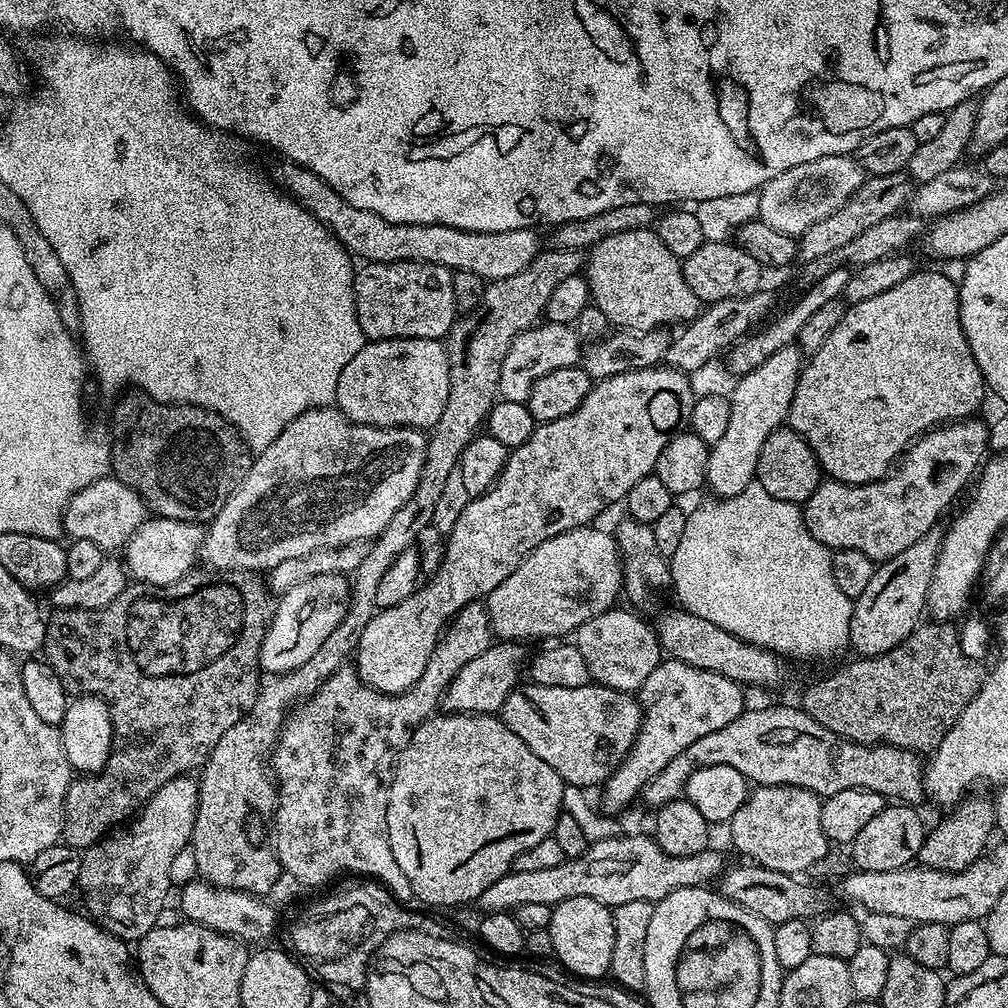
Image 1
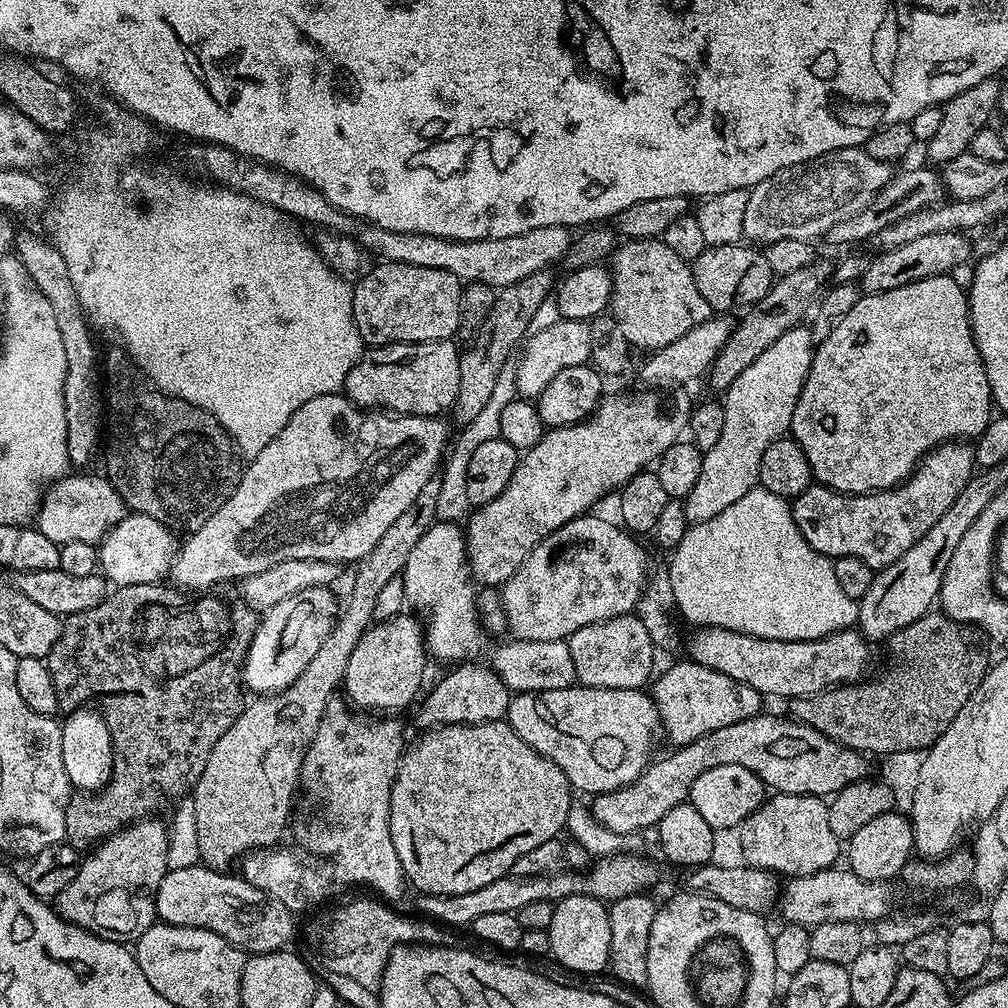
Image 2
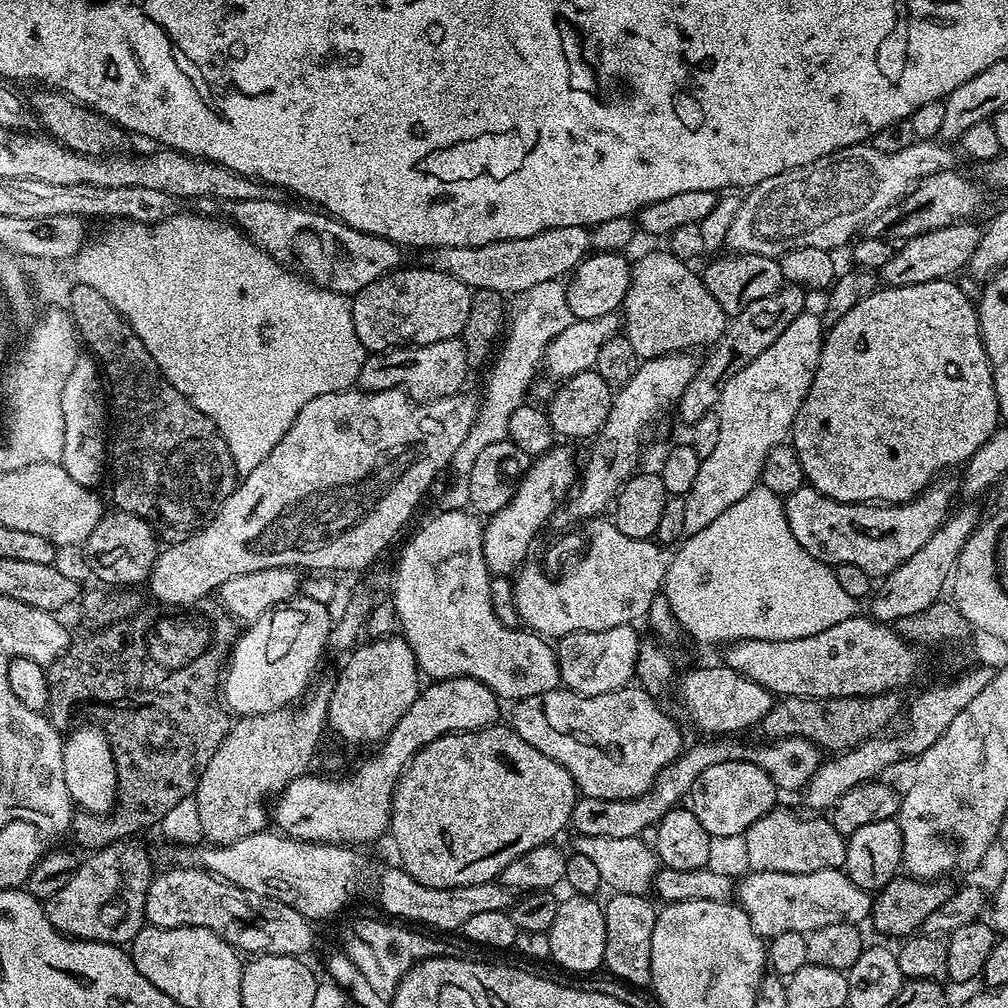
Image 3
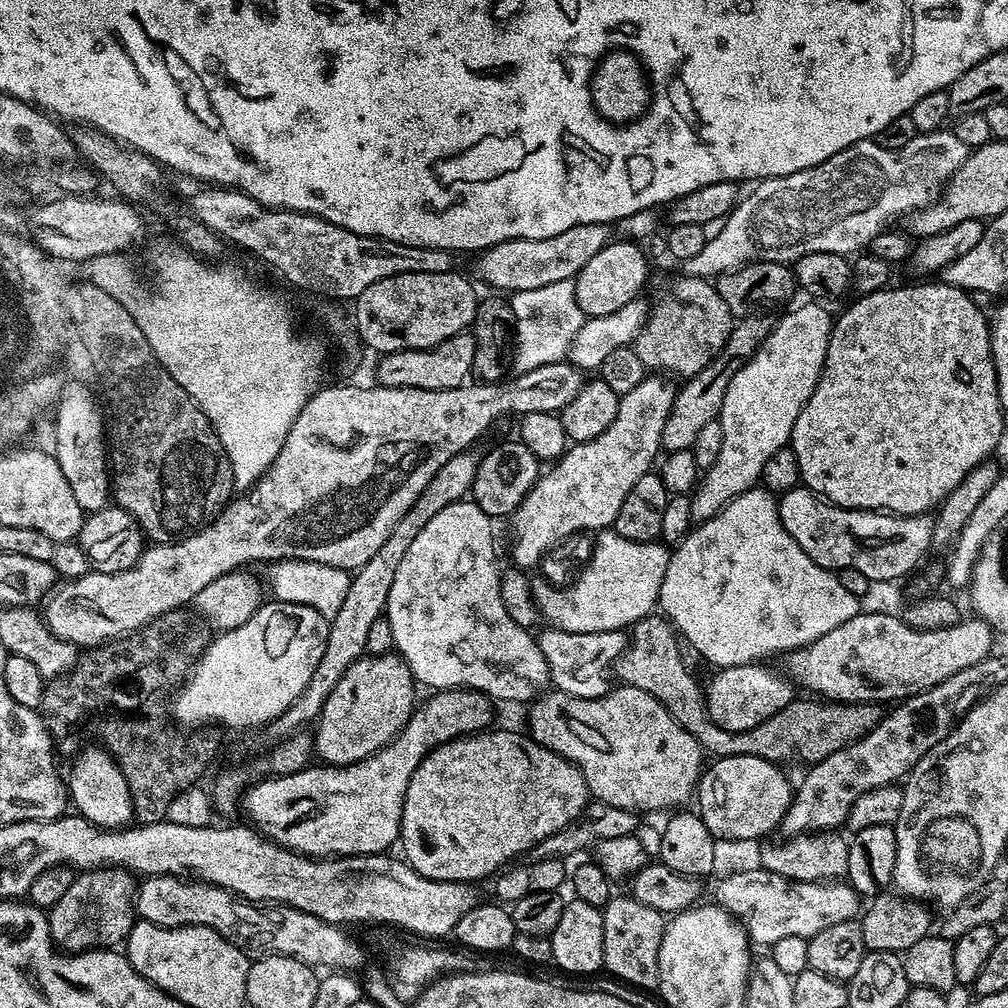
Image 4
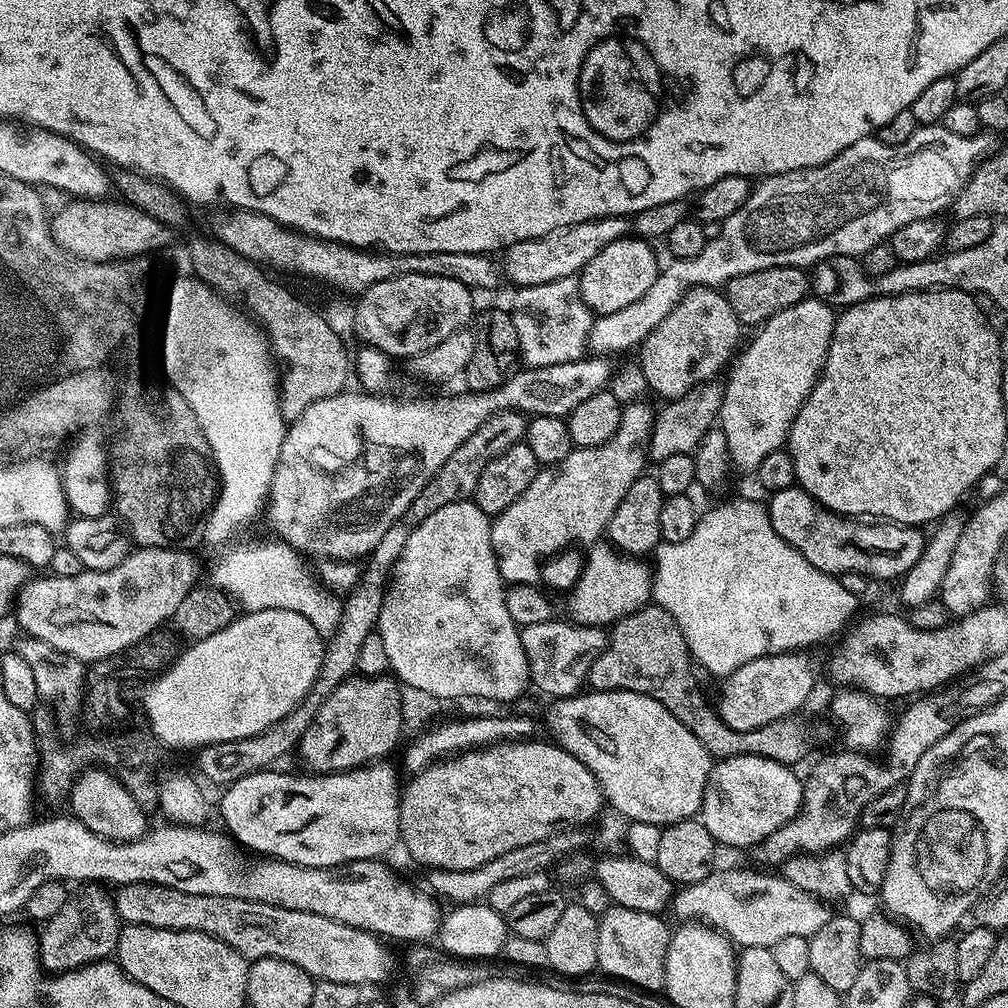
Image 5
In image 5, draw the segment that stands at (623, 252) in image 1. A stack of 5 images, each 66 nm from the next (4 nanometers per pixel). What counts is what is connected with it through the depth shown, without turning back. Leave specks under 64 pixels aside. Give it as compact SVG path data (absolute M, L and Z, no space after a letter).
M691 288L671 314L650 333L638 349L638 365L643 370L649 389L664 396L665 401L682 398L700 384L717 379L720 371L729 367L730 361L737 355L740 344L740 319L734 314L727 295L714 288Z

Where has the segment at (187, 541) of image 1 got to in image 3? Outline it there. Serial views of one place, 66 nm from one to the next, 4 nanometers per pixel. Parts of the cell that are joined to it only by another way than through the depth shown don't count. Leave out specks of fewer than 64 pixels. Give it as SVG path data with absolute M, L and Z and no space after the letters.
M112 510L102 516L82 547L89 562L91 575L95 579L100 579L104 584L128 586L124 584L141 585L147 581L153 566L156 565L158 555L156 544L158 545L158 536L153 525L129 512Z

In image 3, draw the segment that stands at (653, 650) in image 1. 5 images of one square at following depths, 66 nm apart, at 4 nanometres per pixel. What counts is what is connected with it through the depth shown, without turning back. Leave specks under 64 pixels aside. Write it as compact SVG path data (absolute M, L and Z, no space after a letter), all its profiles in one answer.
M633 625L614 626L614 630L571 632L559 637L555 645L561 681L580 696L597 696L629 687L636 674L642 637Z

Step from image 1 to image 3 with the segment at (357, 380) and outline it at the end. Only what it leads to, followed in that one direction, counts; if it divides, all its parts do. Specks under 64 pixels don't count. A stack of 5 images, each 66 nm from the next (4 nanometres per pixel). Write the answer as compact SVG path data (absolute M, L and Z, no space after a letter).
M457 338L433 344L389 348L386 352L369 355L360 371L358 384L366 392L381 392L403 386L412 399L427 402L461 391L465 387L464 379L468 371L468 349Z

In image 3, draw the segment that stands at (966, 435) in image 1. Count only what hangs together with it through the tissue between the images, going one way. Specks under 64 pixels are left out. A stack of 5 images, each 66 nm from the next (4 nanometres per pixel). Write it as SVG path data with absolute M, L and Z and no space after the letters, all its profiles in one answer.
M937 479L928 485L923 492L920 492L914 499L906 501L904 504L847 504L830 499L829 496L823 496L816 488L805 486L794 490L794 494L783 497L784 513L786 522L790 522L790 530L794 538L798 538L798 546L814 558L818 558L824 564L837 566L844 563L850 563L864 570L871 578L883 578L889 576L895 568L902 566L906 558L910 558L934 538L936 531L942 527L944 521L948 519L953 511L954 503L952 499L957 499L958 484L954 479Z

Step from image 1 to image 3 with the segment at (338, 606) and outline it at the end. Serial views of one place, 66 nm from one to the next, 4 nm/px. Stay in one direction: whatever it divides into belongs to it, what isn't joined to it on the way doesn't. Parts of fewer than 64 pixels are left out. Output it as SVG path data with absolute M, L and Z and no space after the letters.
M301 595L295 602L285 602L280 607L272 608L266 614L262 614L262 618L251 621L247 625L248 632L239 633L227 657L226 671L222 676L223 703L233 713L240 716L253 716L299 701L309 685L313 683L312 671L319 666L320 655L328 648L328 635L334 623L333 613L330 614L328 611L330 611L329 605Z

